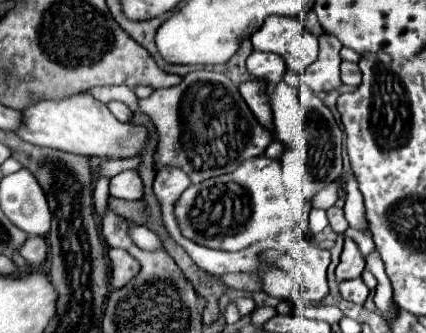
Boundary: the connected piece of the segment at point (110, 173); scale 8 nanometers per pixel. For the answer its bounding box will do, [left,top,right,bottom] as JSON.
[99,158,141,178]

